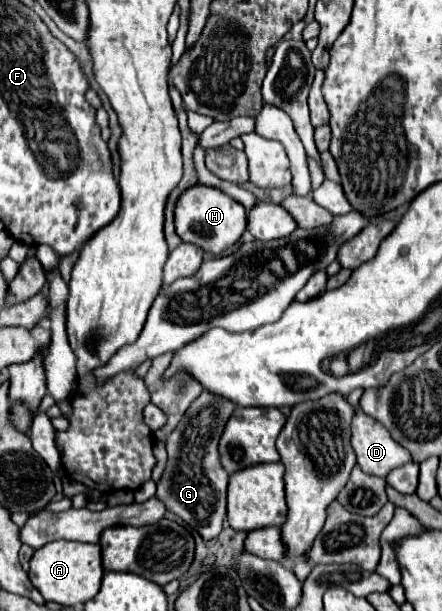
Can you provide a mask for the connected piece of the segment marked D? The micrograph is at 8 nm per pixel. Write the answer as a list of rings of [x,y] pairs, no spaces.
[[[360,408],[352,418],[350,434],[356,464],[366,474],[386,478],[386,474],[396,466],[412,462],[412,458],[408,458],[408,450],[402,450],[388,430],[384,430],[384,426],[374,418],[368,418]]]

